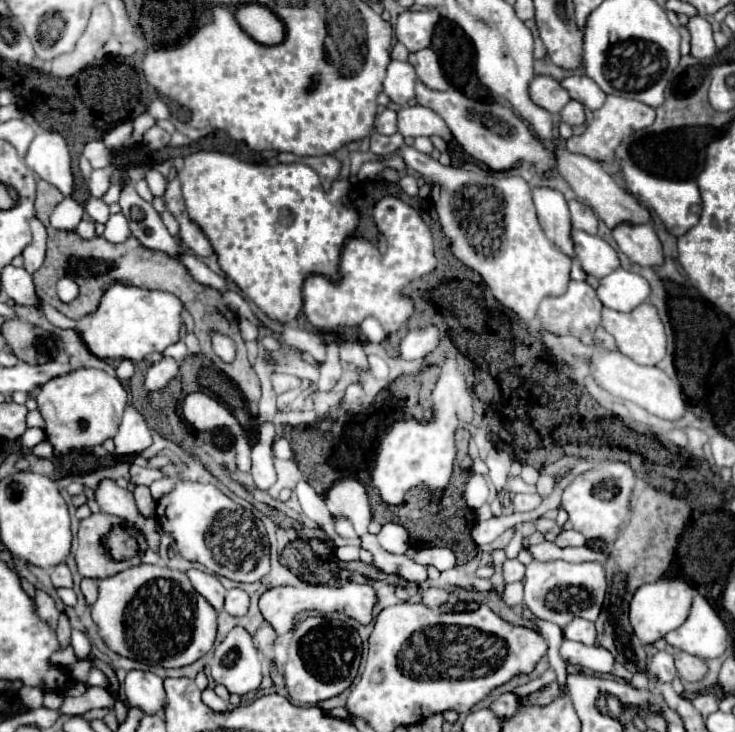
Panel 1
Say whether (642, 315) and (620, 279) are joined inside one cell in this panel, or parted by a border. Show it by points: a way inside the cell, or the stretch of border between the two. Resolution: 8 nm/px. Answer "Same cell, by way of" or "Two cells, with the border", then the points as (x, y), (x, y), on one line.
Two cells, with the border (603, 307), (611, 308), (612, 310), (619, 310), (620, 312), (630, 312), (630, 310), (634, 310), (636, 306), (642, 305), (644, 302), (649, 301)

